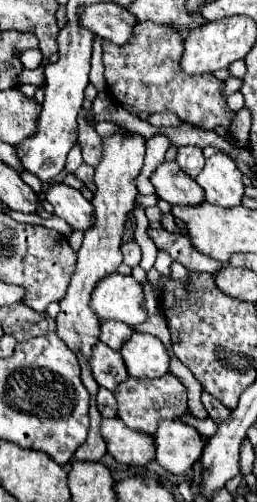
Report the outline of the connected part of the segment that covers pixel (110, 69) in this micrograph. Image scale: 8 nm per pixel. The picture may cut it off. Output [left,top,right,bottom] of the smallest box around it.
[102,21,234,129]

